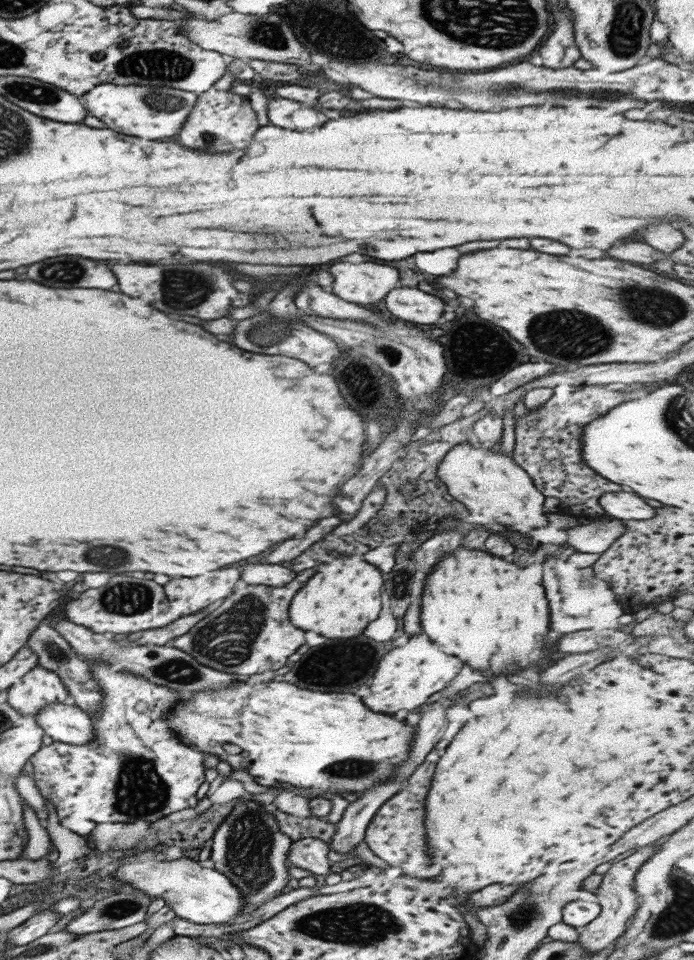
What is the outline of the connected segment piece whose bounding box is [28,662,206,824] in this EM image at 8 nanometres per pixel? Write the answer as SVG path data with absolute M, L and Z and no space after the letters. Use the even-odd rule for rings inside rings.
M88 662L89 670L91 670L91 676L96 678L98 681L98 687L102 689L103 696L103 709L99 715L88 714L91 718L94 730L95 739L90 741L88 744L75 745L63 742L54 741L52 744L43 746L40 751L36 752L32 758L30 758L30 763L34 766L34 779L40 794L44 799L50 800L52 804L56 807L57 814L60 819L76 818L76 820L89 820L94 823L108 823L108 822L136 822L142 820L144 816L150 816L150 822L158 820L159 818L164 818L173 812L178 812L180 810L186 810L187 808L192 808L198 803L198 798L196 797L196 791L202 782L205 781L204 771L205 771L205 754L198 752L197 748L192 745L187 745L172 729L168 724L169 718L167 714L171 712L171 709L176 706L176 702L180 702L184 696L180 696L178 692L172 692L168 688L160 688L158 684L152 684L148 680L144 680L143 676L135 675L132 673L116 671L115 668L106 662Z

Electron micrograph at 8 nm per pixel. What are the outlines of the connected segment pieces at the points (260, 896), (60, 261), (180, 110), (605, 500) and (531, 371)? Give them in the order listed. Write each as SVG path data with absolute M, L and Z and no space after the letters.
M255 795L243 796L238 804L225 816L225 819L214 831L210 859L213 868L227 876L232 884L240 891L244 898L244 905L247 908L257 908L264 905L276 896L280 896L290 885L287 884L287 858L293 840L280 830L277 820L270 811L262 805L262 802Z
M56 256L30 264L28 278L52 288L80 288L80 256Z
M104 83L93 86L90 92L80 97L80 100L90 115L100 118L108 128L120 134L140 136L140 138L150 138L150 140L164 140L164 138L174 136L180 130L188 113L192 107L195 107L197 96L198 93L165 86L135 84L120 86Z
M631 490L604 493L599 503L614 519L648 520L655 515L655 508Z
M540 360L521 364L510 370L510 372L507 372L500 380L493 382L489 390L494 396L504 396L516 390L516 388L528 384L528 382L551 374L555 366L555 364Z

